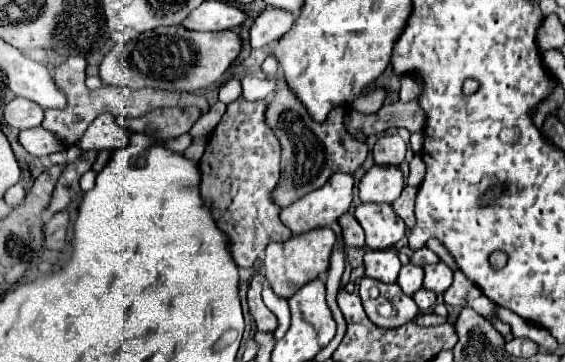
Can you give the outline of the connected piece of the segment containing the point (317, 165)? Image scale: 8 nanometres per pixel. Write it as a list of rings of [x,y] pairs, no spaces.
[[[287,87],[275,95],[267,109],[267,123],[271,123],[283,149],[281,179],[279,187],[275,189],[275,203],[287,207],[303,195],[323,187],[333,173],[355,173],[355,169],[365,161],[367,143],[347,135],[343,115],[345,107],[337,107],[323,123],[315,123],[311,117],[307,117],[307,109],[295,99],[295,95],[291,95],[291,91],[287,91]]]

